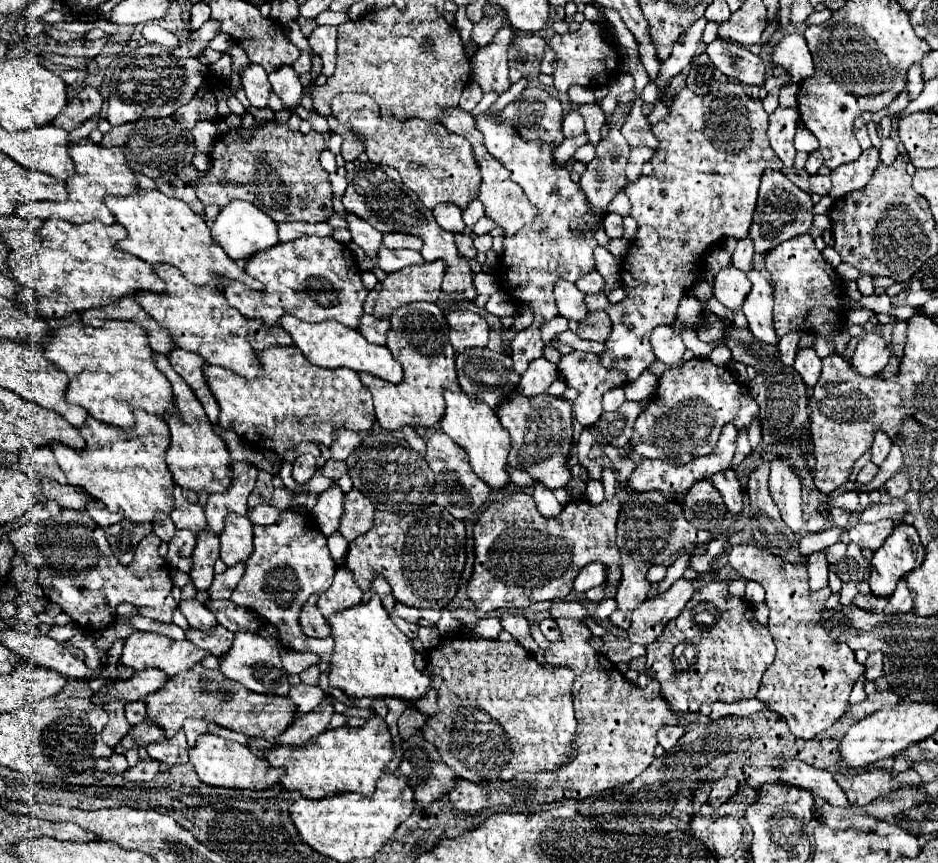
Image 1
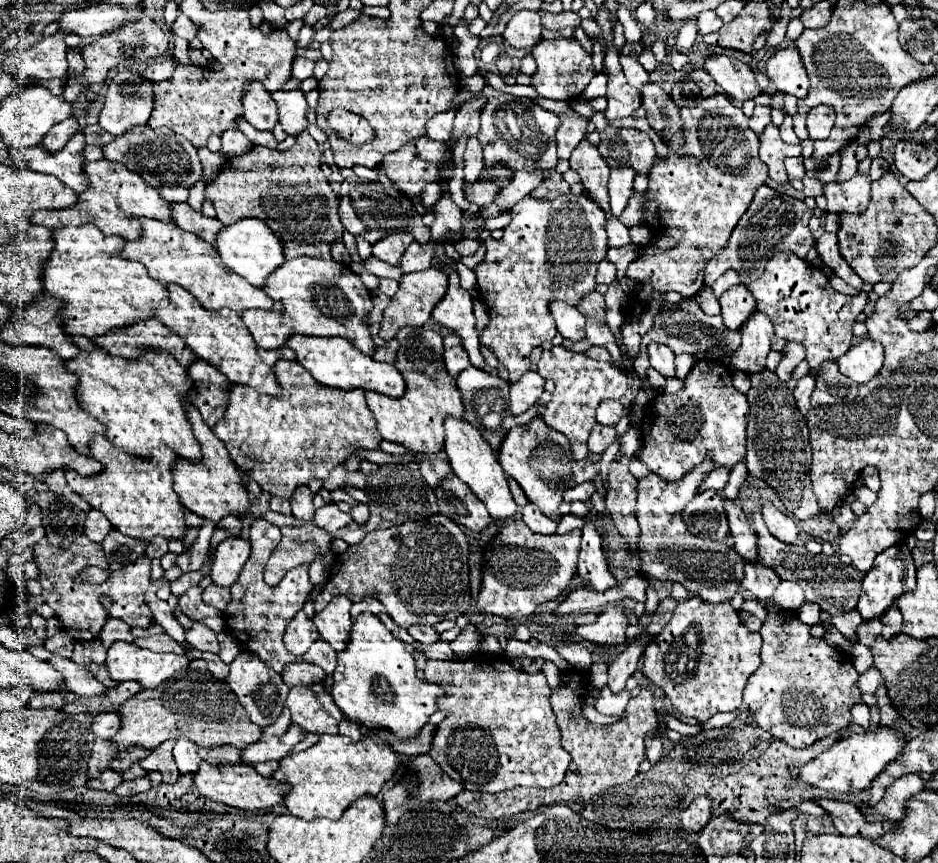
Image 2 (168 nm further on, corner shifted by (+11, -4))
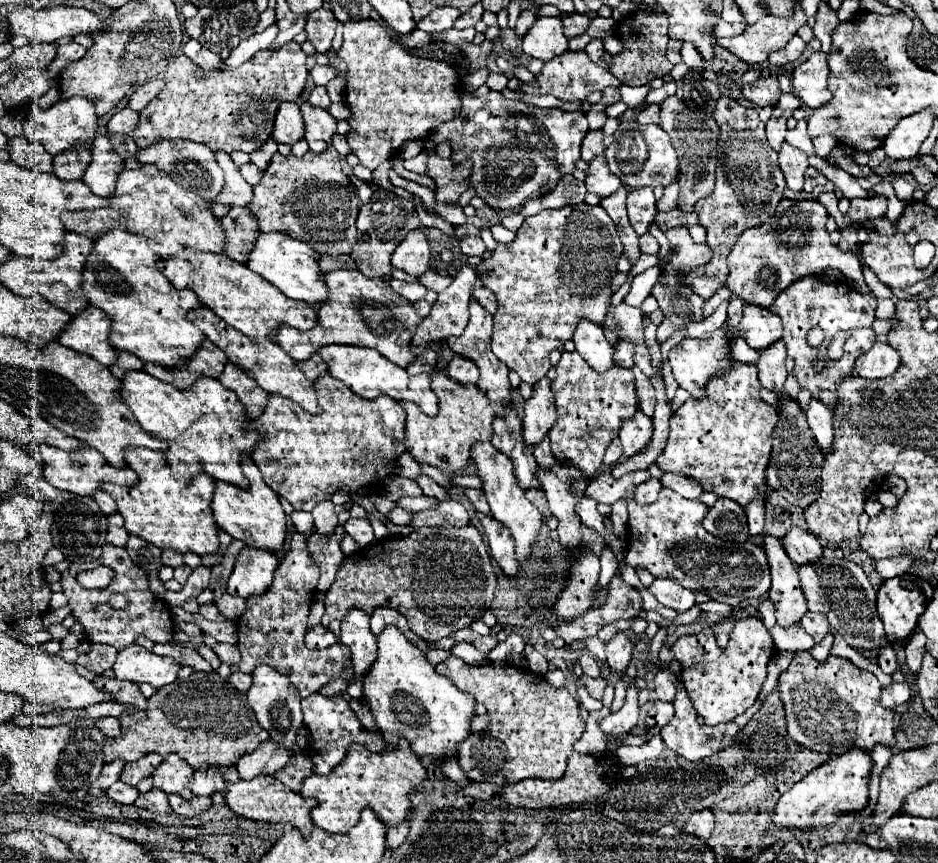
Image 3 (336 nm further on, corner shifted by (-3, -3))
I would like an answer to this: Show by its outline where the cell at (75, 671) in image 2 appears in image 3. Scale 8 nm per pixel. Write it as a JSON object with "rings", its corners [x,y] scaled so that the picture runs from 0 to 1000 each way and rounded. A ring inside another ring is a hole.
{"rings":[[[102,783],[100,795],[109,802],[115,802],[124,813],[141,816],[143,820],[156,820],[156,809],[151,806],[151,802],[147,800],[147,795],[143,790],[130,790],[126,786]]]}

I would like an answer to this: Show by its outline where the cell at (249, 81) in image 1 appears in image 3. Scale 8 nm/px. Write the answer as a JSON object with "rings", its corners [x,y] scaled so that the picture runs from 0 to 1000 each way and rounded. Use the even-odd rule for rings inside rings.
{"rings":[[[299,118],[294,139],[292,139],[292,153],[290,160],[296,167],[313,167],[316,162],[322,160],[324,144],[322,144],[322,132],[316,118]]]}

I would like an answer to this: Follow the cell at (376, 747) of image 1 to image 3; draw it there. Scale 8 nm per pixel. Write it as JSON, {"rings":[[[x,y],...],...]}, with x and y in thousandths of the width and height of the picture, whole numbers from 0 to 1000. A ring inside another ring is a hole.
{"rings":[[[426,857],[424,867],[412,864],[407,871],[394,871],[386,862],[375,862],[367,881],[352,897],[333,897],[324,902],[320,920],[339,929],[330,939],[333,950],[339,959],[345,959],[352,966],[365,966],[382,952],[384,941],[390,934],[399,936],[405,950],[409,950],[412,955],[424,955],[433,950],[435,939],[439,936],[435,922],[448,911],[452,902],[454,892],[448,885],[446,876],[441,876],[441,871],[437,869],[437,862],[433,862],[433,857]]]}

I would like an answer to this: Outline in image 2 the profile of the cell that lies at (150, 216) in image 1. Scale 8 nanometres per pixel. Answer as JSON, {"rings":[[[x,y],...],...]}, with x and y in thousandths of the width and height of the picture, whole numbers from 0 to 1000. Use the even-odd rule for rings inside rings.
{"rings":[[[149,254],[154,265],[154,277],[149,279],[134,279],[132,284],[132,300],[149,302],[156,307],[162,323],[171,326],[173,330],[192,330],[203,342],[209,344],[213,353],[222,360],[235,360],[235,358],[247,358],[247,360],[260,360],[260,358],[284,358],[284,360],[299,360],[301,353],[290,349],[279,335],[269,333],[260,321],[243,314],[243,309],[237,307],[235,295],[230,289],[209,275],[207,270],[198,270],[190,265],[190,261],[179,261],[166,254]]]}

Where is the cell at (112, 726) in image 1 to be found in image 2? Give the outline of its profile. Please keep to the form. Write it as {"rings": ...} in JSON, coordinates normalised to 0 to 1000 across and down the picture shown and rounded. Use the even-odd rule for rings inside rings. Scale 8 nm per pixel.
{"rings":[[[102,856],[98,866],[98,877],[94,884],[94,903],[100,903],[109,893],[113,893],[117,889],[119,877],[124,877],[124,863],[113,856]]]}

